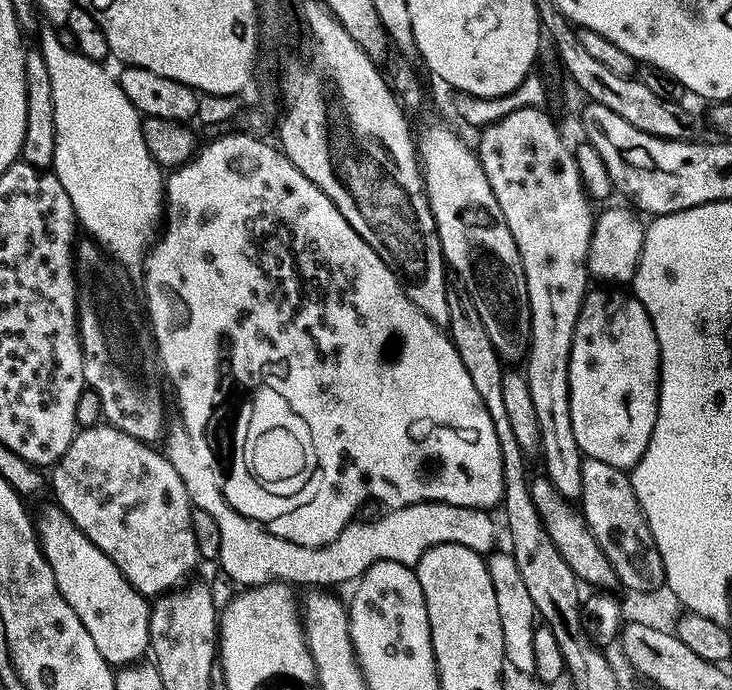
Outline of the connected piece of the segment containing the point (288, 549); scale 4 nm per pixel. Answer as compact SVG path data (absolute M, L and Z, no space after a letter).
M176 422L173 428L171 425L167 429L167 444L168 461L178 470L182 482L186 482L186 494L192 499L193 509L210 514L210 518L218 522L218 531L222 534L218 567L244 590L275 582L296 586L309 584L312 590L336 590L332 588L339 584L359 582L378 562L398 562L415 569L431 548L443 544L466 546L466 550L481 554L488 554L496 544L496 524L488 512L449 504L415 504L412 512L400 512L400 516L392 516L392 520L384 520L384 524L372 524L372 528L352 528L352 532L342 534L324 548L294 546L294 542L270 534L263 524L238 514L238 510L226 502L222 490L218 490L214 482L209 464L195 448L194 438L190 438L183 423Z

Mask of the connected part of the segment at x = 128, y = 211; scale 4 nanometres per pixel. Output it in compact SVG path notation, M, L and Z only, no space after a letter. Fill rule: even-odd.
M48 30L48 33L41 38L39 49L44 54L44 61L50 70L50 82L54 82L54 122L56 123L56 162L54 165L54 175L62 182L62 186L66 186L66 194L70 194L70 202L74 202L74 210L76 218L81 229L84 228L89 237L95 240L105 253L111 259L115 260L125 272L135 274L144 268L144 259L147 258L147 252L152 248L152 239L156 236L156 230L160 224L160 218L164 214L164 176L159 164L150 154L150 150L146 146L146 138L144 137L144 120L139 110L130 102L130 98L126 98L126 94L122 90L119 79L115 75L104 69L103 63L91 60L85 56L81 56L79 51L73 50L71 47L64 48L62 41L56 37L57 33Z

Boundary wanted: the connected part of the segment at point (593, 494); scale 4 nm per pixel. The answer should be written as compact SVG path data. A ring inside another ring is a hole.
M585 459L580 500L586 522L598 546L602 546L602 554L610 558L617 581L625 584L624 588L629 592L652 592L665 587L662 554L655 548L656 543L638 502L638 494L634 494L631 475L614 466L606 466L606 462Z

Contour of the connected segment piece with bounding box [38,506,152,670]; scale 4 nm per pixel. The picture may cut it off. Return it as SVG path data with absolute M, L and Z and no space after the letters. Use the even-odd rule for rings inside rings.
M51 507L41 514L40 520L38 516L38 535L62 598L66 598L70 610L78 614L82 626L90 630L90 638L94 638L98 654L102 654L113 669L141 663L152 646L152 604L149 597L130 586L122 570L118 570L118 566L114 566L114 562L110 562L110 558L106 558L106 554L102 554L102 550L98 550L82 530L78 530L78 526L74 526L63 509Z

